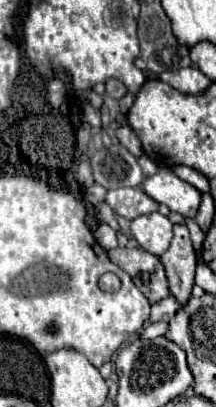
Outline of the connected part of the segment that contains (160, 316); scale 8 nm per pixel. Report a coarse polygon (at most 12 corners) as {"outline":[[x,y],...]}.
{"outline":[[174,296],[152,306],[150,322],[170,322],[178,310]]}

